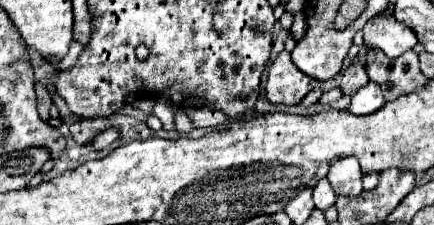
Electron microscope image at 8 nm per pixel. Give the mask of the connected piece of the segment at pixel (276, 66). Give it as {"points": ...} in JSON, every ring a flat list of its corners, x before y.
{"points":[[282,50,270,64,266,80,266,98,274,104,298,104,304,94,318,86,320,82,296,70,294,62,290,60,290,52]]}

